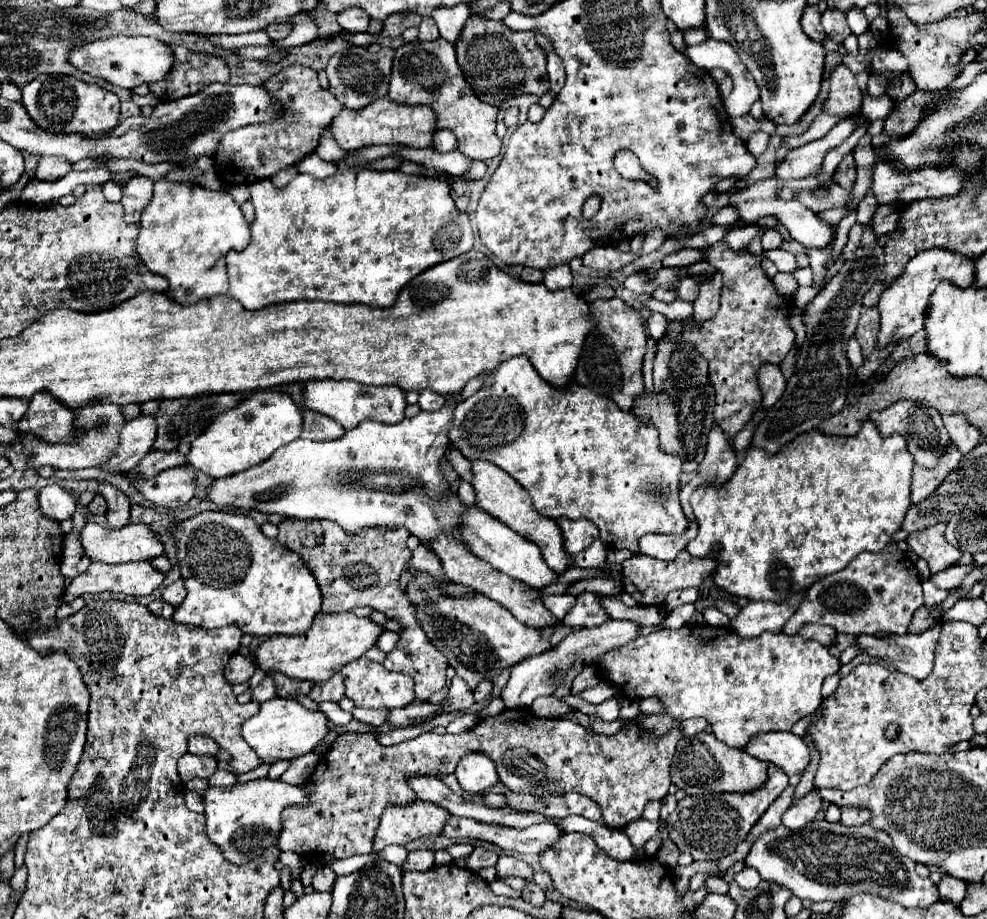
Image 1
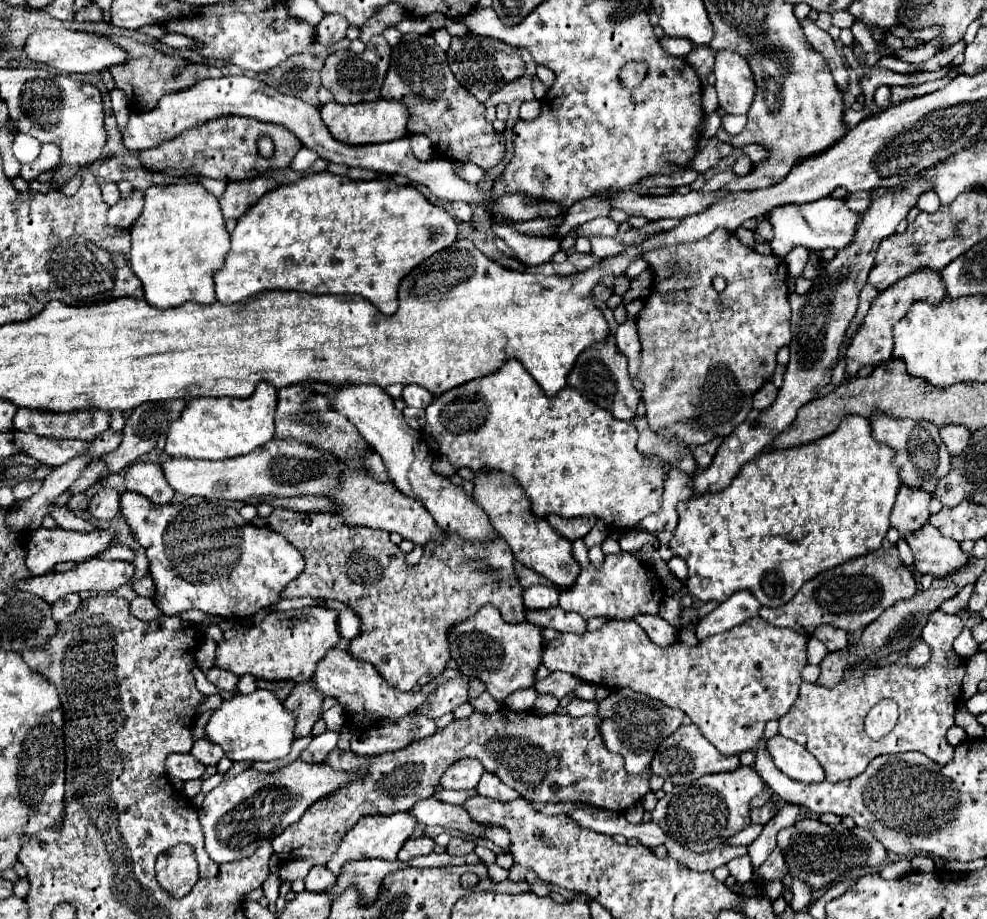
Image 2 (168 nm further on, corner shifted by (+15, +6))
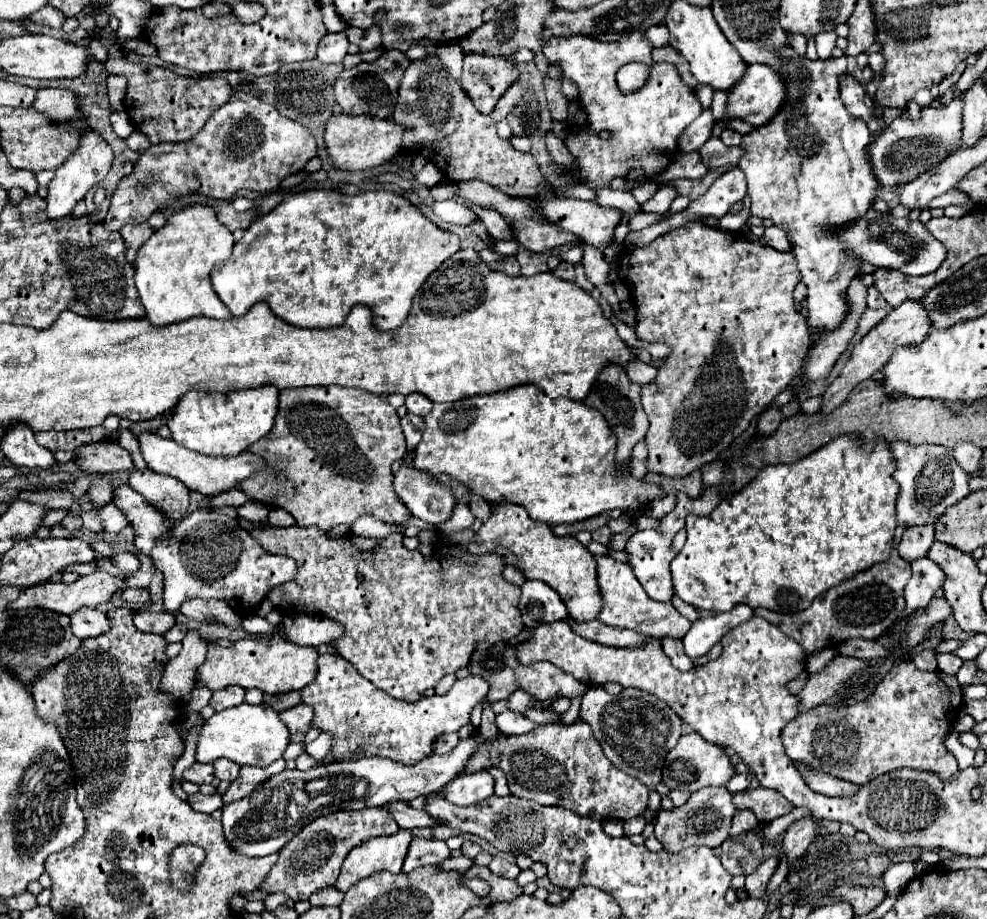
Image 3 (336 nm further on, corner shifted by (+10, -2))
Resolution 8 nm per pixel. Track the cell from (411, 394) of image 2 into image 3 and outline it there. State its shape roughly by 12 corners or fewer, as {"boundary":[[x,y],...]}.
{"boundary":[[422,393],[406,397],[406,409],[424,417],[432,409],[432,401]]}

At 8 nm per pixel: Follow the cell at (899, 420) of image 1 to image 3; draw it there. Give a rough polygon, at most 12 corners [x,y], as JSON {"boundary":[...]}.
{"boundary":[[890,445],[898,535],[936,523],[970,477],[942,445]]}

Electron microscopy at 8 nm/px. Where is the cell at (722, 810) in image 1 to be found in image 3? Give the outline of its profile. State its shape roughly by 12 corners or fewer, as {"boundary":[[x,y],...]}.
{"boundary":[[704,787],[654,835],[670,853],[728,839],[734,811],[726,787]]}

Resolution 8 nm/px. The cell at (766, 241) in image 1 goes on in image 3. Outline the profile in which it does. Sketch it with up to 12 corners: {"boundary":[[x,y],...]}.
{"boundary":[[768,227],[764,239],[778,251],[790,251],[786,233],[780,227]]}

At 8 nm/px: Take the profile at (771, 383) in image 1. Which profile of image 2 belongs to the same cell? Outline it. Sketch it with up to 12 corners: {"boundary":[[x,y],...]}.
{"boundary":[[771,381],[753,395],[755,409],[769,407],[777,395]]}

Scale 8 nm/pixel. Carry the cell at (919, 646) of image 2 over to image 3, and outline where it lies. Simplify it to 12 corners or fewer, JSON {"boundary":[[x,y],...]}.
{"boundary":[[952,653],[936,655],[938,669],[956,675],[962,659]]}

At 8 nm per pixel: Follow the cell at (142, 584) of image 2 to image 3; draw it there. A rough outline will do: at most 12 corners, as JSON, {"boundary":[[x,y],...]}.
{"boundary":[[128,587],[120,591],[126,603],[146,603],[148,589]]}

